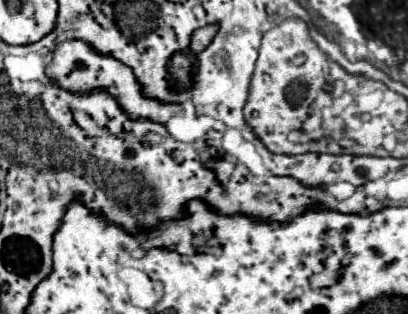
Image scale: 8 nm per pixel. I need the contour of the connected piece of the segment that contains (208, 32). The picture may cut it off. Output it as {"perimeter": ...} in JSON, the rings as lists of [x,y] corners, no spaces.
{"perimeter":[[[202,27],[202,29],[198,29],[196,35],[192,35],[192,43],[190,43],[194,53],[202,51],[202,47],[206,47],[212,41],[214,35],[216,35],[216,27]]]}

